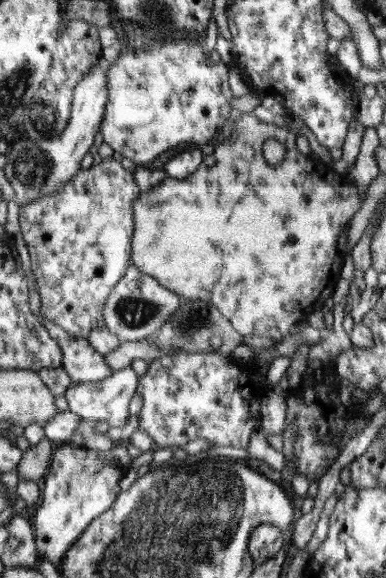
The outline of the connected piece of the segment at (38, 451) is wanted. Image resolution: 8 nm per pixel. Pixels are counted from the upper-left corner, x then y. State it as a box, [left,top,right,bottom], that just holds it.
[18,437,53,482]

